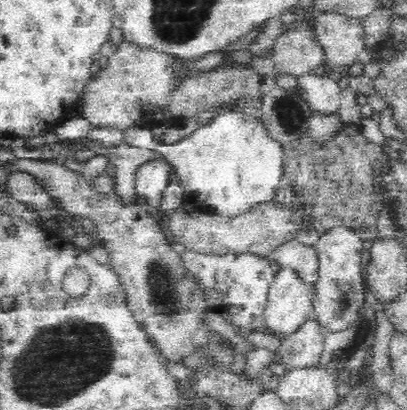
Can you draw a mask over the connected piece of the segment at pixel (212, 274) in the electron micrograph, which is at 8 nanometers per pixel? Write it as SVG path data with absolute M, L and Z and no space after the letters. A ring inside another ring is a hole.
M186 248L182 261L190 273L198 274L198 281L202 281L213 305L226 320L242 328L264 329L267 294L275 275L267 257L252 253L204 254Z

